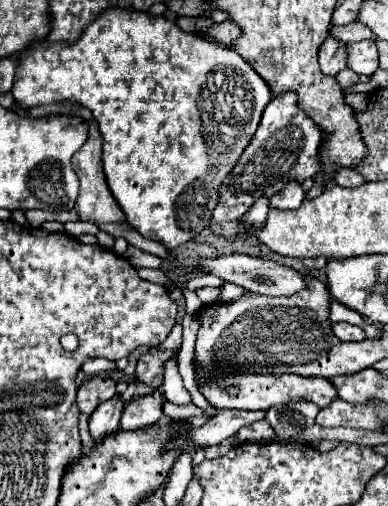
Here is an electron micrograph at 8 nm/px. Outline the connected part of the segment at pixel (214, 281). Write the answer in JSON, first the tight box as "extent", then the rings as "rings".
{"extent":[177,274,226,291],"rings":[[[202,274],[201,276],[197,276],[190,281],[186,282],[185,285],[181,283],[177,283],[178,288],[188,288],[192,291],[200,287],[210,286],[210,287],[221,287],[224,285],[226,281],[220,279],[219,277],[211,274]]]}

